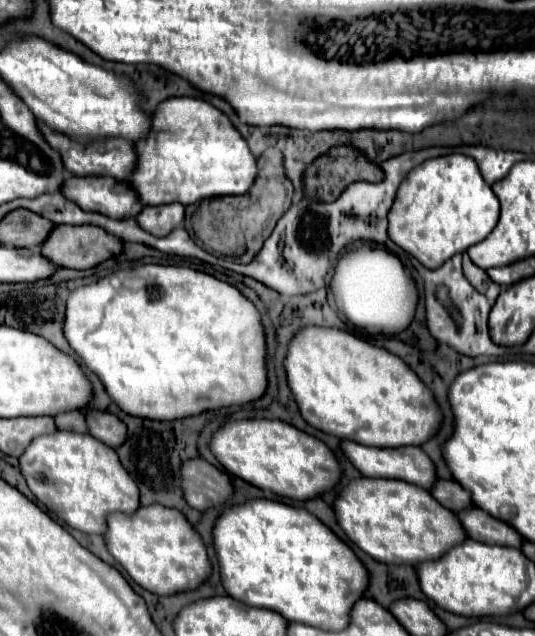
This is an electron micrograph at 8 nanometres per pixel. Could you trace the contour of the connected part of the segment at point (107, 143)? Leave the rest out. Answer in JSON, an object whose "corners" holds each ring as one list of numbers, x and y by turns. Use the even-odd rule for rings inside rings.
{"corners":[[40,120,36,122,44,140,48,140,48,144,52,144,52,148,60,152,64,160,64,168,74,176,112,176,116,180,130,178,136,164,134,144,130,140,104,140,104,144,90,144,88,148,84,148,84,144,76,144,76,140,68,140,68,136,60,136,60,132,52,132,48,124,40,124]]}

